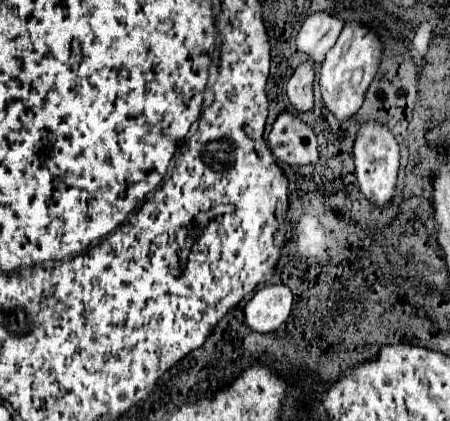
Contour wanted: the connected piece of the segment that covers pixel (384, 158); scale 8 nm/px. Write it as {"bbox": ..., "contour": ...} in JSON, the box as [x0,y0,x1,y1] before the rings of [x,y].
{"bbox":[354,120,400,206],"contour":[[[366,120],[364,124],[360,124],[354,140],[354,164],[356,164],[356,176],[358,176],[362,194],[376,206],[388,204],[396,192],[400,150],[394,134],[382,122]]]}

